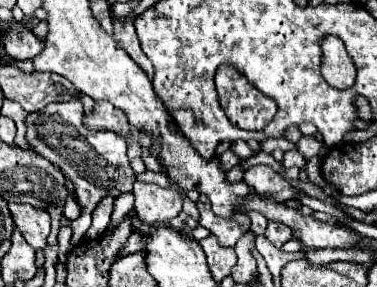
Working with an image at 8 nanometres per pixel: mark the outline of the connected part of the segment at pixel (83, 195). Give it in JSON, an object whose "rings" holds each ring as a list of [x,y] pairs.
{"rings":[[[70,100],[62,104],[50,104],[42,112],[28,114],[28,142],[56,164],[64,176],[68,176],[76,184],[76,200],[82,206],[82,214],[90,216],[92,210],[104,196],[118,198],[124,192],[132,192],[132,184],[136,182],[136,172],[130,168],[124,138],[116,132],[96,132],[82,124],[82,104],[80,100]]]}

